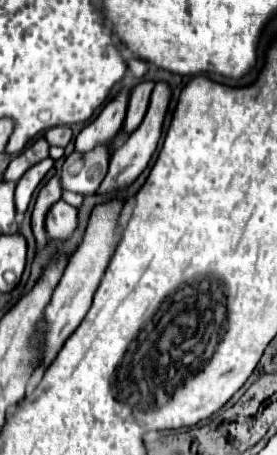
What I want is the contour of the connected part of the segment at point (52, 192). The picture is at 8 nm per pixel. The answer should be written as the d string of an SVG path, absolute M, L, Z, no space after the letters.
M51 176L49 182L39 190L37 200L35 200L35 208L33 208L33 218L31 218L31 226L33 226L33 234L37 238L37 246L45 246L45 214L49 210L49 206L53 206L57 200L61 200L61 182L59 176Z

